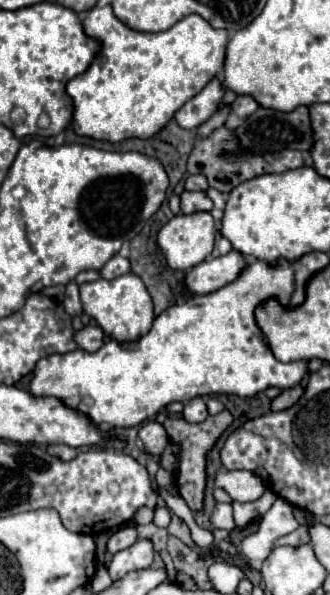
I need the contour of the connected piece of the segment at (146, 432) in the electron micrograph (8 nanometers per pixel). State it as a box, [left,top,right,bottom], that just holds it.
[138,422,168,460]

